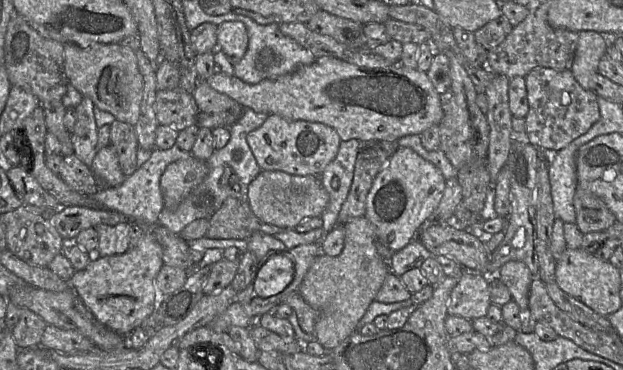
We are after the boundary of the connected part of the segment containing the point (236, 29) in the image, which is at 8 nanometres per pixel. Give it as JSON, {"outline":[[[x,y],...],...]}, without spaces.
{"outline":[[[240,21],[224,22],[217,26],[217,48],[228,57],[232,65],[239,62],[248,47],[248,33]]]}

